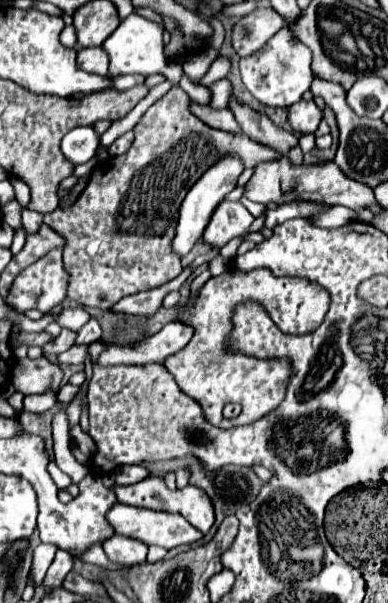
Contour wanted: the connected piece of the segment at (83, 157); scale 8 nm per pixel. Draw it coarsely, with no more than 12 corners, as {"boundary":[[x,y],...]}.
{"boundary":[[76,127],[60,147],[70,163],[88,163],[100,137],[92,127]]}

